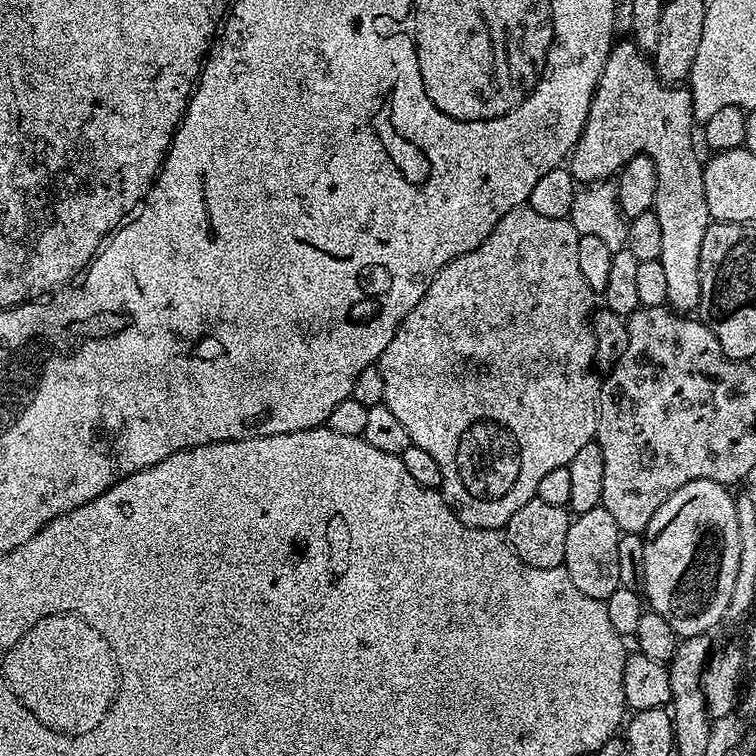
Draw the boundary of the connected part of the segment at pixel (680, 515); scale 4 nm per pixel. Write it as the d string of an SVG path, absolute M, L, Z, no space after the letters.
M695 480L686 486L682 486L682 490L678 490L666 502L662 502L662 506L658 506L658 514L654 514L654 518L650 518L650 526L642 533L645 546L645 566L646 578L643 595L646 597L646 604L649 609L658 614L662 614L662 618L666 618L666 622L670 622L670 626L675 630L677 637L687 638L690 636L703 636L711 633L711 628L728 616L728 607L732 601L734 594L734 582L738 579L738 558L740 557L740 539L738 538L738 514L736 513L736 501L733 493L725 485L714 482L713 480Z

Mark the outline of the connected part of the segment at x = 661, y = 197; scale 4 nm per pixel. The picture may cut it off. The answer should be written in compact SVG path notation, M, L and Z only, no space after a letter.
M624 38L613 43L606 66L602 66L584 129L570 153L572 177L584 186L615 177L635 156L649 156L654 162L658 170L654 211L662 222L659 262L666 274L667 307L681 314L695 313L700 306L702 238L706 238L710 223L704 164L692 141L692 124L691 91L660 80L651 59L631 39Z

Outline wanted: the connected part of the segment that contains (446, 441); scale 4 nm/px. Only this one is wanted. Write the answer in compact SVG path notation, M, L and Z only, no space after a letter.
M527 206L510 210L477 248L442 266L434 282L430 282L426 294L422 294L418 306L414 306L414 310L406 314L390 346L386 346L386 350L380 355L378 366L382 370L382 382L386 386L383 404L397 416L398 422L402 422L410 443L422 446L422 450L426 450L437 460L438 467L442 470L442 486L439 491L444 497L444 503L449 504L453 517L463 522L467 528L503 529L510 518L514 518L516 511L526 506L526 502L536 499L538 482L542 482L546 473L567 468L570 458L574 458L574 454L578 454L582 446L591 444L596 439L596 413L600 411L602 380L594 358L594 293L590 286L586 286L586 277L578 263L580 238L578 230L569 219L545 218L542 214L534 214L534 210Z

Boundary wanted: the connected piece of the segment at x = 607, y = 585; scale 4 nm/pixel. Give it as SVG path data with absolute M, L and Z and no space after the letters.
M603 506L594 510L586 510L586 514L576 516L566 530L566 554L562 565L565 573L574 586L588 600L608 600L614 590L618 590L619 578L619 540L621 538L618 522Z

